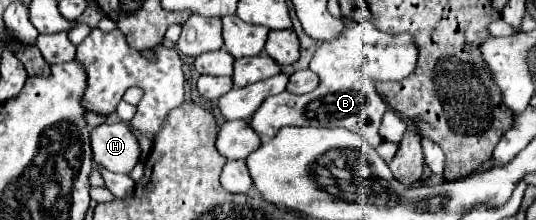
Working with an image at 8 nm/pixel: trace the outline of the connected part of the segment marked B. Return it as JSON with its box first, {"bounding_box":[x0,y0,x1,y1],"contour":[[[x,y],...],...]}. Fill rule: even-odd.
{"bounding_box":[251,18,417,148],"contour":[[[343,18],[345,28],[337,38],[323,42],[309,68],[319,76],[319,86],[303,96],[281,92],[265,98],[259,110],[251,118],[251,128],[267,138],[273,138],[283,126],[341,126],[357,134],[363,134],[367,142],[377,148],[383,138],[379,136],[381,116],[389,108],[387,102],[377,94],[375,84],[381,80],[401,80],[415,70],[417,48],[409,34],[385,34],[371,22],[353,22]]]}

